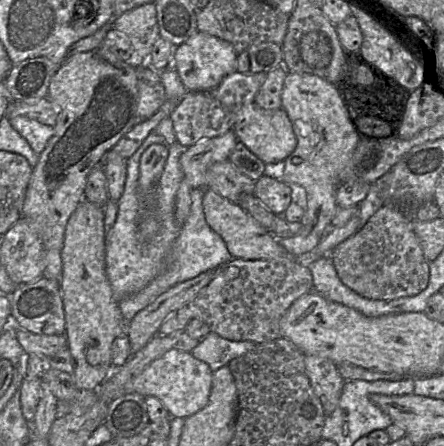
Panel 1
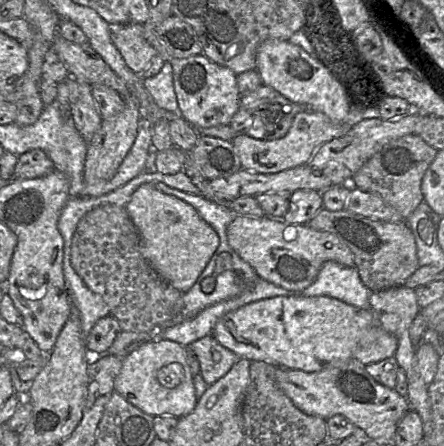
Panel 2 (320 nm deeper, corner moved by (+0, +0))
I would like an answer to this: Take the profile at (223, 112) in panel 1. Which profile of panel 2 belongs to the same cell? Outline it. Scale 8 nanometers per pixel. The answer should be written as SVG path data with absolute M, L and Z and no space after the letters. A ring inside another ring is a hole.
M262 84L254 92L240 97L240 109L251 114L264 109L281 109L289 116L295 116L307 107L290 101L275 89Z

